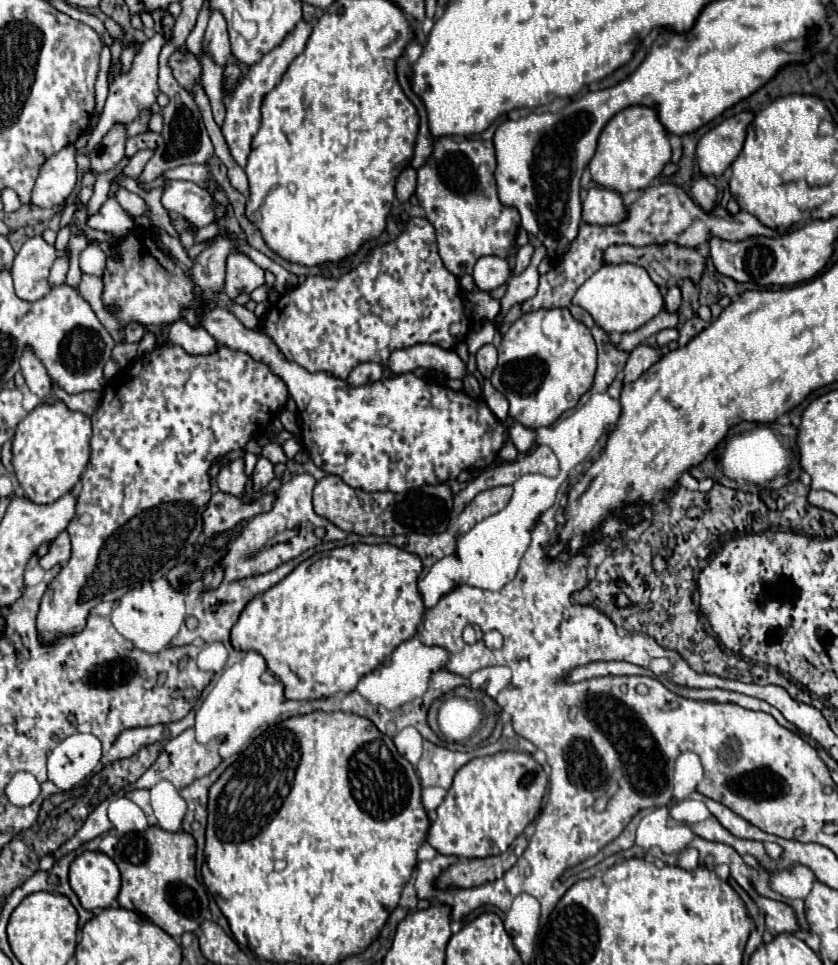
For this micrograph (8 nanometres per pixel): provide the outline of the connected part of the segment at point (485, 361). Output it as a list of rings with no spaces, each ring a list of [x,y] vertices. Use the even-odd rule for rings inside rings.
[[[484,344],[478,352],[476,352],[476,364],[478,370],[484,378],[490,378],[492,370],[496,368],[496,348],[494,344]]]

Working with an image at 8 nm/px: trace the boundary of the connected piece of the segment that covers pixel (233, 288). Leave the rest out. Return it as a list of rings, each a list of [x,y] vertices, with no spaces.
[[[244,252],[230,254],[226,262],[226,296],[230,300],[236,300],[238,294],[250,294],[258,286],[264,286],[264,270],[256,266]]]

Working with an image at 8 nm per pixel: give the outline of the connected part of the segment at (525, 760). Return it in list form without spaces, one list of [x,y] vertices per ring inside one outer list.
[[[498,752],[464,764],[450,786],[428,830],[428,844],[440,854],[486,858],[502,854],[536,818],[548,788],[544,768],[524,752]]]

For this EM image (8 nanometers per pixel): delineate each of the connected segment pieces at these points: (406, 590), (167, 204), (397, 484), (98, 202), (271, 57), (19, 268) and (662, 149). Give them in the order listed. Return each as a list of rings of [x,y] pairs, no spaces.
[[[390,544],[334,548],[334,556],[302,562],[282,582],[256,596],[232,628],[232,646],[262,654],[274,676],[284,682],[288,700],[312,700],[354,690],[356,682],[380,666],[396,646],[416,636],[424,616],[424,602],[418,592],[420,572],[422,562],[416,554]]]
[[[159,176],[148,184],[139,183],[138,185],[145,192],[150,192],[164,183],[168,184],[168,188],[162,196],[162,204],[168,212],[182,214],[188,222],[192,222],[198,228],[214,222],[214,218],[216,218],[214,198],[206,188],[202,188],[194,182],[171,180]]]
[[[214,308],[204,312],[202,326],[222,344],[232,350],[250,354],[254,360],[266,364],[286,384],[290,396],[296,400],[298,418],[302,426],[302,446],[310,454],[310,460],[328,474],[340,476],[352,488],[368,492],[406,492],[420,486],[436,486],[448,480],[456,480],[462,470],[490,466],[498,450],[508,440],[506,426],[500,422],[482,398],[470,398],[466,392],[456,392],[448,386],[434,384],[426,378],[418,378],[412,372],[382,378],[364,386],[350,386],[326,372],[308,372],[280,352],[280,348],[262,332],[248,330],[230,310]]]
[[[124,157],[114,170],[104,172],[104,174],[100,174],[100,176],[96,178],[96,184],[94,184],[94,194],[92,194],[92,198],[90,198],[90,202],[88,202],[88,208],[86,208],[86,216],[88,216],[88,218],[90,218],[90,216],[94,216],[94,214],[98,214],[100,206],[102,206],[102,204],[106,202],[106,198],[108,198],[110,182],[114,180],[114,176],[117,176],[124,169],[129,161],[130,159]]]
[[[300,20],[300,22],[296,24],[296,28],[288,34],[288,38],[286,38],[280,46],[276,46],[272,52],[268,52],[258,64],[250,66],[248,76],[238,84],[238,88],[234,90],[234,96],[232,96],[230,102],[226,104],[226,118],[224,118],[224,124],[222,124],[222,134],[224,134],[224,140],[226,140],[226,144],[228,144],[228,150],[230,150],[232,158],[234,158],[234,162],[236,162],[240,168],[246,166],[252,138],[254,138],[254,134],[256,134],[258,128],[260,128],[260,106],[262,106],[264,96],[282,80],[284,72],[288,70],[288,64],[304,50],[310,32],[312,32],[312,24]]]
[[[42,236],[26,240],[14,258],[12,280],[16,296],[26,302],[36,302],[50,292],[48,272],[56,258],[66,256],[66,250],[56,250]]]
[[[628,106],[604,126],[598,138],[596,154],[590,160],[592,180],[620,194],[646,188],[670,162],[670,156],[672,156],[672,148],[670,148],[668,132],[658,120],[658,112],[650,106]]]

